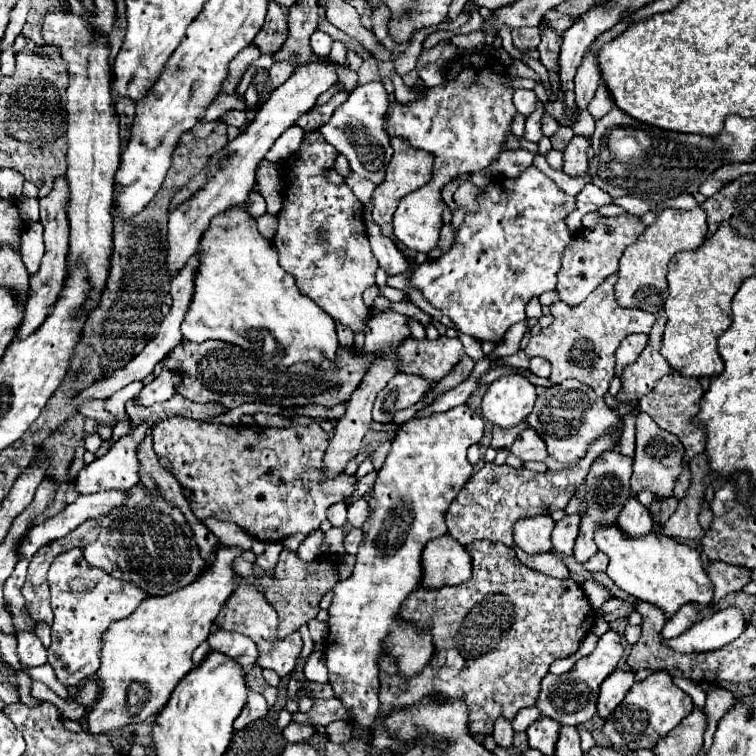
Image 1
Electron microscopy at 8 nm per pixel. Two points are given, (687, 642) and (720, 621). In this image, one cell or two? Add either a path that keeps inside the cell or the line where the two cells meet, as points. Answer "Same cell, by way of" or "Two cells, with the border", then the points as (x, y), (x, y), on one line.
Same cell, by way of (703, 633)

